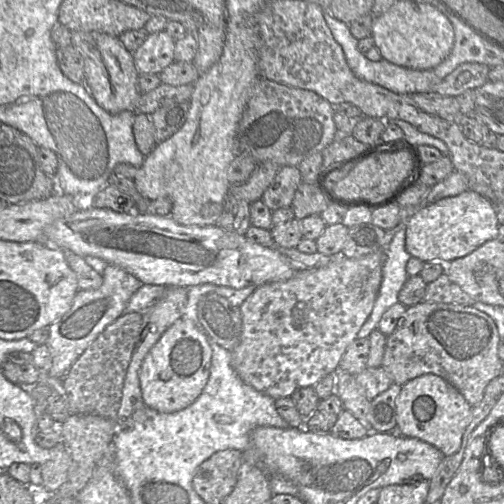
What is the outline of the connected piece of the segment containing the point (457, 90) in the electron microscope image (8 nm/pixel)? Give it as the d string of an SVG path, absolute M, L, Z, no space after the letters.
M463 63L435 86L433 92L456 97L467 90L479 88L489 81L490 69L481 63Z

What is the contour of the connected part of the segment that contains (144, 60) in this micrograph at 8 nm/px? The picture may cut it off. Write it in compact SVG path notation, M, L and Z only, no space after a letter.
M162 30L150 33L134 51L135 65L141 73L157 73L165 69L174 59L176 40Z

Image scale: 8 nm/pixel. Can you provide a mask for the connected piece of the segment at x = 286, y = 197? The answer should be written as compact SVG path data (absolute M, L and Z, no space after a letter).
M296 166L281 167L260 200L271 211L282 207L291 207L294 194L301 182L302 177Z

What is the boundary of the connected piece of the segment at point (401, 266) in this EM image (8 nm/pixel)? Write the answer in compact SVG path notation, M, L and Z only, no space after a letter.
M401 228L392 237L385 249L385 262L382 268L382 281L373 309L360 328L357 338L368 338L377 329L383 313L398 303L398 295L408 279L406 265L412 257L405 248L406 230Z

